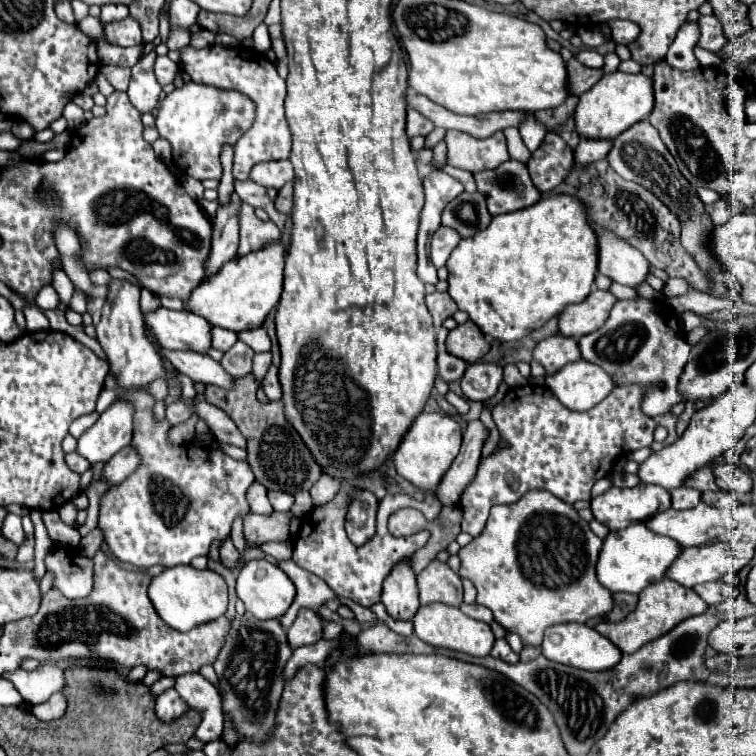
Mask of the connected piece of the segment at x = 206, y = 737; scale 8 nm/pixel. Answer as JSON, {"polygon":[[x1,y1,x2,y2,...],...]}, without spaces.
{"polygon":[[184,674,176,680,176,692,196,710,202,712,202,722,196,730,196,738,202,742,212,742,222,736,222,700,216,688,202,674]]}

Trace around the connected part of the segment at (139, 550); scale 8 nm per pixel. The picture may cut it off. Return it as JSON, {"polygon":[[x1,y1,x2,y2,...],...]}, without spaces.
{"polygon":[[146,392,126,394,122,398,130,400,136,406,132,446,138,450,138,454,142,454,142,464,132,476,128,476,122,484,114,486,102,498,98,526,104,530,104,540,112,556,120,562,130,562,132,566,140,570,146,570,154,564,164,564,168,568,178,564,190,564,192,558,208,554,210,542,214,538,226,540,226,536,230,534,232,522,238,514,248,514,246,490,254,480,252,470,246,462,234,460,220,450,198,448,194,442,170,446,168,444,170,422,168,420,156,422,152,418,154,398,148,396]]}

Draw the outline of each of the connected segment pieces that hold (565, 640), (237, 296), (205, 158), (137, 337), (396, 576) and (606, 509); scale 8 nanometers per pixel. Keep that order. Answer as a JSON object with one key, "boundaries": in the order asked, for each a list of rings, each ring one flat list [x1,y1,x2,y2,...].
{"boundaries":[[[556,624,556,626,550,626,544,632,542,654,546,658,550,658,552,662,574,666,574,668,580,668,580,670,590,670,590,672,608,670,608,668,616,666,622,658,622,652,606,636,598,634,594,628,590,628,586,624]],[[278,240,270,246,264,246,264,250,226,262,226,266,222,266,222,270,214,274,214,278,206,278,198,288,192,290,190,298,184,304,186,310,206,318,212,326,220,326,234,332,260,328,268,312,280,300,284,252,286,248]],[[184,82,184,86,170,92,158,110,156,128,160,138,166,138,172,144,172,158,176,166,196,178,222,178,220,154,226,144,234,146,238,138,254,124,254,102,244,94,232,90,218,90,216,86]],[[112,278,108,282,108,296,102,308,102,318,96,326,98,342,104,348,110,364,110,372,116,374,118,386,124,388,140,388,156,378,164,378,164,366,160,356,154,352,154,346,144,336,144,322,140,312,140,286]],[[404,560,396,566,382,588,382,604,394,620,412,620,420,608,416,574,410,570,410,562]],[[656,484,634,488,610,488,592,500,592,514,608,530,620,530,632,522,644,522,658,510,670,508,670,492]]]}

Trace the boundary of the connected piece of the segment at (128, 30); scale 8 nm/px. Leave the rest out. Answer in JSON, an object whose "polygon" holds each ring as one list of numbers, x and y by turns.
{"polygon":[[131,16,120,20,120,22,112,22,112,24,104,24,104,38,112,44,118,46,138,46,142,44,142,34,140,34,140,26]]}

